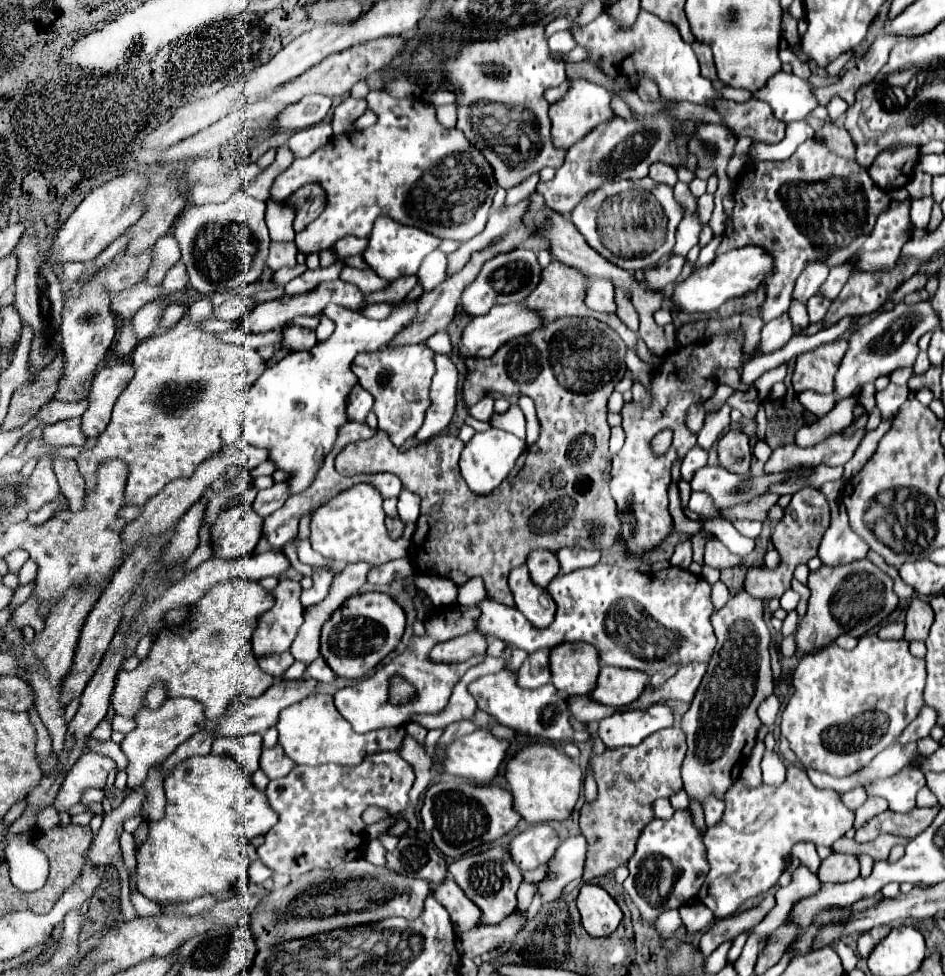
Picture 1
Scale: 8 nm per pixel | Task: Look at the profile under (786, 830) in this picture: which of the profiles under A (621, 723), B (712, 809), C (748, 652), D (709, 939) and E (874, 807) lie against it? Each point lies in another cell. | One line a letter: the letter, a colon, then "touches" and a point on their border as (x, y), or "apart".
A: apart
B: touches (721, 816)
C: touches (730, 787)
D: touches (726, 917)
E: touches (854, 819)

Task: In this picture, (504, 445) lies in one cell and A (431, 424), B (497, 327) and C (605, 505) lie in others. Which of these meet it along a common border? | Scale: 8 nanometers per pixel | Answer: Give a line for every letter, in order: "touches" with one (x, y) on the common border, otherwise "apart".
A: apart
B: apart
C: touches (496, 487)

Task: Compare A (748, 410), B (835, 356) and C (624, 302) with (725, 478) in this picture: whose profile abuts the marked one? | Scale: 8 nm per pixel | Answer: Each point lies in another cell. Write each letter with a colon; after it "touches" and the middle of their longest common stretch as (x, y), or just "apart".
A: apart
B: apart
C: apart

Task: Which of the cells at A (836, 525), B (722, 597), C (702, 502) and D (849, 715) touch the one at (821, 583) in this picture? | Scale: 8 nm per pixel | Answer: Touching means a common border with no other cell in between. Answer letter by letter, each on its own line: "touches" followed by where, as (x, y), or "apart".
A: touches (844, 564)
B: apart
C: apart
D: touches (819, 648)

